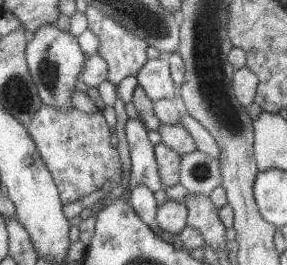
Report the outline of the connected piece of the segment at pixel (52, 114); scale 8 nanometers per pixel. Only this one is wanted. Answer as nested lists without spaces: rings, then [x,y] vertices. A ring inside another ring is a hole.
[[[42,104],[26,127],[57,185],[63,204],[99,190],[107,180],[115,181],[117,186],[122,184],[119,152],[111,144],[110,126],[101,111],[85,114],[73,107],[64,110]]]

